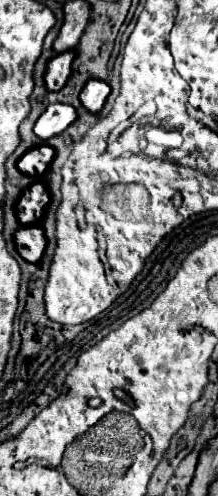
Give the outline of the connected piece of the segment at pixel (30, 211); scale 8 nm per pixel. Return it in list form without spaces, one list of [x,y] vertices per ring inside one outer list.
[[[35,182],[33,186],[29,186],[21,200],[17,202],[17,218],[23,226],[31,226],[37,224],[41,220],[41,216],[45,214],[45,208],[49,204],[49,190],[45,188],[45,182]]]

